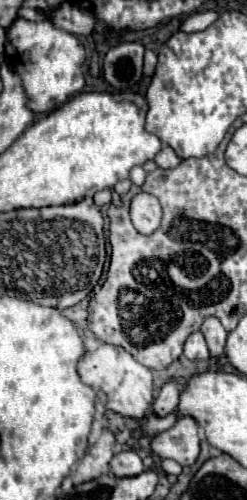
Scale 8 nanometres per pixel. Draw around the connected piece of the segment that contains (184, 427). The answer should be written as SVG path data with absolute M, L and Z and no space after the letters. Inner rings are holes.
M182 417L172 429L156 435L150 445L160 459L174 459L182 467L192 465L200 453L198 423L192 417Z

